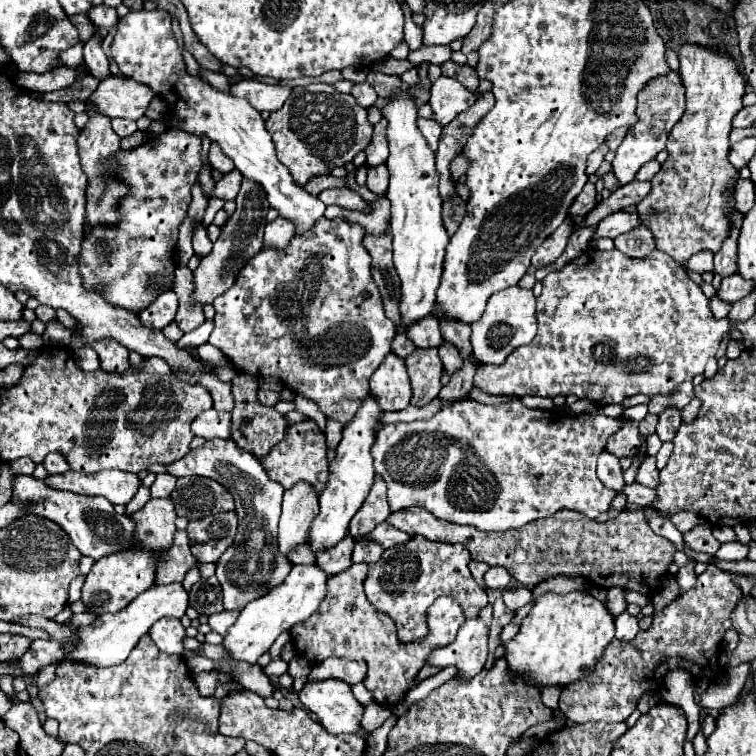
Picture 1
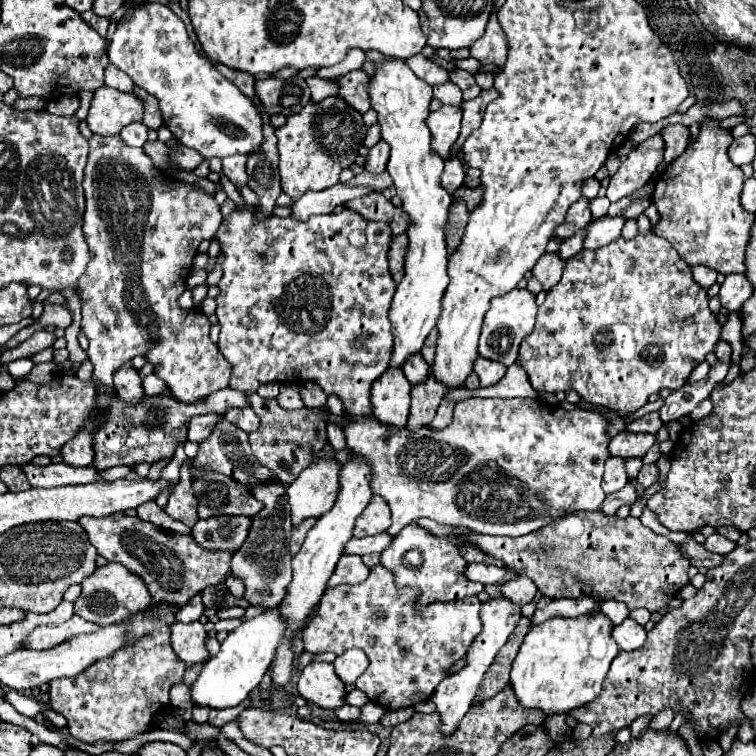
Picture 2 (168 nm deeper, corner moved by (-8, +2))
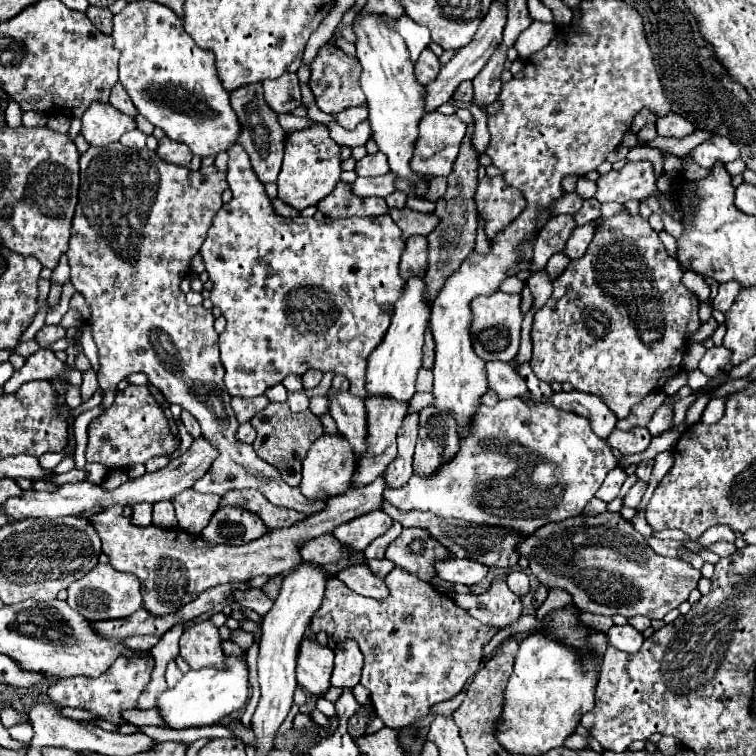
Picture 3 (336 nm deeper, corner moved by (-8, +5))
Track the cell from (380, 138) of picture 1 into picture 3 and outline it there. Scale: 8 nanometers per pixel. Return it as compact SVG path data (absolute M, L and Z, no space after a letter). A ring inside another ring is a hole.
M376 153L376 155L366 155L364 159L360 159L354 167L354 171L358 175L370 175L370 177L376 177L376 175L386 175L390 169L388 169L388 161L386 161L386 155L384 153Z

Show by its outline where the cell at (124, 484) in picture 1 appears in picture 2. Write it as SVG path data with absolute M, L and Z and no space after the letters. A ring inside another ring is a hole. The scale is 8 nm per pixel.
M66 462L48 464L48 466L26 464L26 466L20 466L20 470L26 474L30 484L40 482L40 484L32 484L32 486L42 486L42 488L58 488L58 486L68 486L68 484L88 484L88 482L98 480L98 472L94 466L74 468Z

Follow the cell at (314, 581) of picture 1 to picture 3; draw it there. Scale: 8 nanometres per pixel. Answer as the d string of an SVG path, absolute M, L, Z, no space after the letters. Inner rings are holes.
M228 655L224 659L224 667L204 667L198 671L188 671L182 681L162 693L158 697L156 707L160 709L160 715L172 729L186 729L186 727L202 727L202 725L214 725L222 717L238 711L244 707L248 699L248 665L238 655Z

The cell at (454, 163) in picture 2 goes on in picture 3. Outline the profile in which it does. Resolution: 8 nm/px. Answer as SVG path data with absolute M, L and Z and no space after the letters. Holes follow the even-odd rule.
M432 177L430 179L430 201L436 201L442 193L446 193L446 187L448 187L448 181L446 177Z

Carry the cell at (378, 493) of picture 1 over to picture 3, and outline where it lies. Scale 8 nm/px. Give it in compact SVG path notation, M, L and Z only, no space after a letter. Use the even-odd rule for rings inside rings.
M376 509L360 515L350 523L344 523L342 527L336 527L334 535L336 539L342 539L342 543L350 543L350 547L358 547L358 551L364 551L372 539L376 539L390 527L390 523L390 515L386 515L382 509Z

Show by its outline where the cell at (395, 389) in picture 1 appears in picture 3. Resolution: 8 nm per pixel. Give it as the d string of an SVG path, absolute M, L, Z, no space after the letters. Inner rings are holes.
M372 395L366 399L366 413L368 413L368 451L366 455L358 457L358 467L354 473L354 487L364 487L372 483L378 475L384 473L388 463L396 457L396 433L408 413L408 401L398 401L388 395Z

